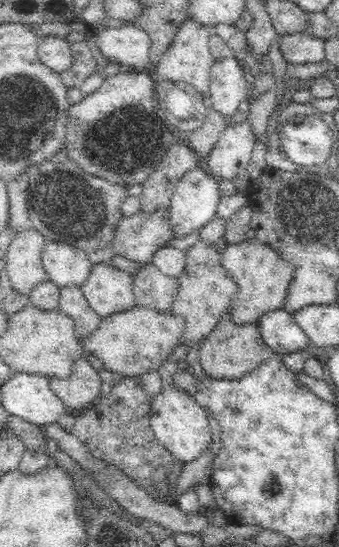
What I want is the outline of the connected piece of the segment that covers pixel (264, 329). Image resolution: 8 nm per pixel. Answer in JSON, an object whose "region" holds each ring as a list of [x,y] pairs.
{"region":[[[283,307],[265,312],[256,322],[262,340],[272,348],[275,355],[301,352],[308,345],[308,336],[294,321],[293,314]]]}

